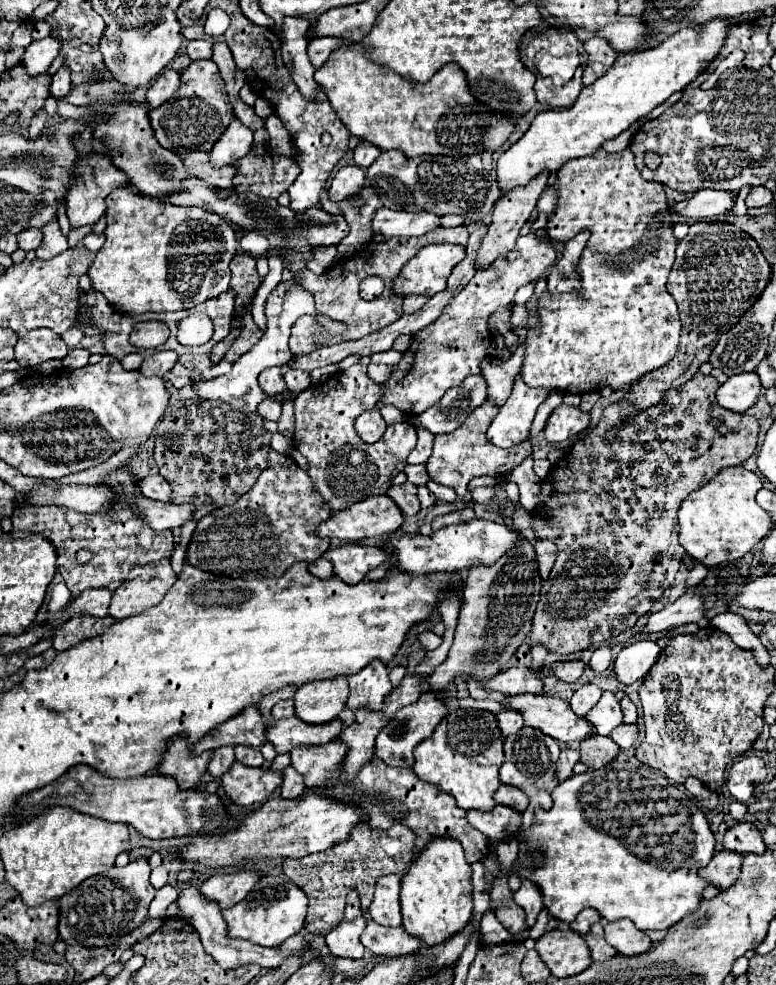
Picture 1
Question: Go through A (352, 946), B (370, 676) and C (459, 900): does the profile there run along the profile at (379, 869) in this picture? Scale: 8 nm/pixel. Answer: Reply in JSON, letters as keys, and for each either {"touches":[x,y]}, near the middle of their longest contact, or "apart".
{"A":{"touches":[345,906]},"B":"apart","C":{"touches":[409,864]}}

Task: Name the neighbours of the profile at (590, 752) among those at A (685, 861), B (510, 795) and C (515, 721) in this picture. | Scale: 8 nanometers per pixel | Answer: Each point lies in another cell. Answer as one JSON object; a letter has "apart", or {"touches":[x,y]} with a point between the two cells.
{"A":{"touches":[603,766]},"B":"apart","C":"apart"}

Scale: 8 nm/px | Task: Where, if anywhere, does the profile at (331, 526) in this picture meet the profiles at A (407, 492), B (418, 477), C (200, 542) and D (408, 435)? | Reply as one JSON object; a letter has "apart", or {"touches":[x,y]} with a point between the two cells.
{"A":{"touches":[395,504]},"B":"apart","C":{"touches":[320,523]},"D":{"touches":[358,501]}}

